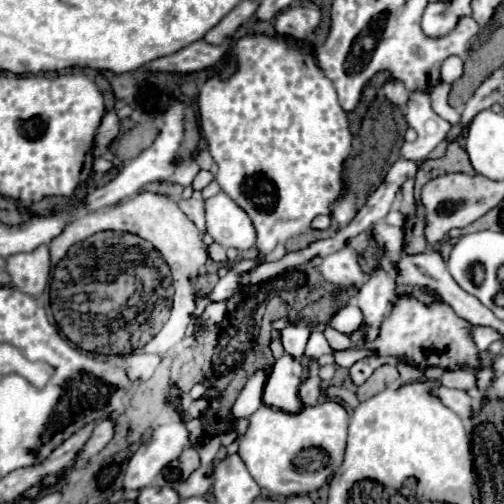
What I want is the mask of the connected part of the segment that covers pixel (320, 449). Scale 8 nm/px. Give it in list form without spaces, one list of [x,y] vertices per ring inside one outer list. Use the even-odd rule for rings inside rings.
[[[318,403],[300,413],[284,413],[262,405],[238,441],[238,455],[254,481],[272,495],[306,495],[320,489],[336,473],[344,457],[348,413],[338,403]]]

